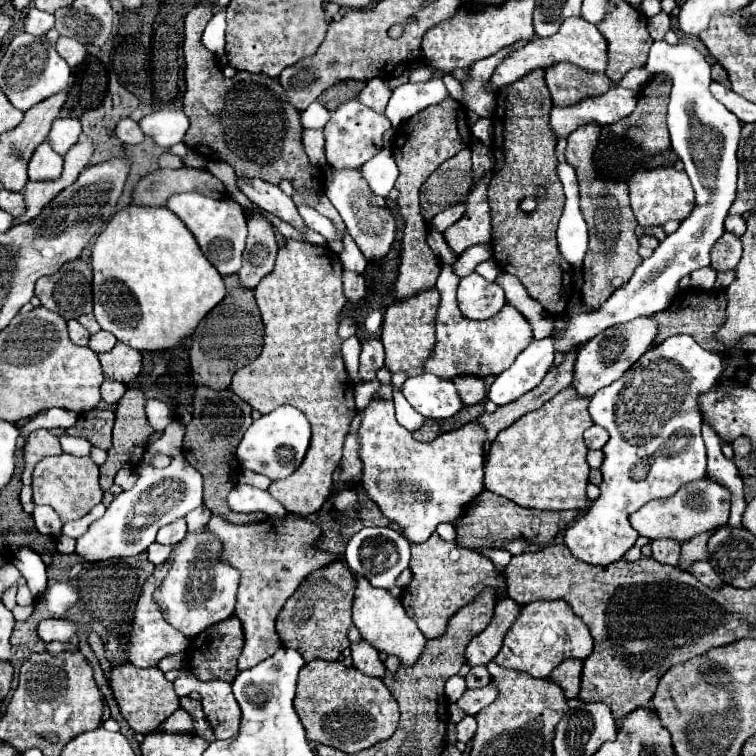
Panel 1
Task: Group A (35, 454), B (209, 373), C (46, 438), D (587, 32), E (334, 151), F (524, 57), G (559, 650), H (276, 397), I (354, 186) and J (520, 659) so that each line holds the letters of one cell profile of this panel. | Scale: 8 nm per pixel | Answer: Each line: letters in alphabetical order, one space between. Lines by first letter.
A C
B
D F
E
G J
H
I

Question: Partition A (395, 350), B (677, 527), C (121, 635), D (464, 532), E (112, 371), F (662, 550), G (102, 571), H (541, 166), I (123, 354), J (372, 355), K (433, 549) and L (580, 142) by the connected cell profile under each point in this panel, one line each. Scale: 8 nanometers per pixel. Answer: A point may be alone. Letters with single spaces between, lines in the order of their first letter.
A
B
C G
D
E I
F
H
J
K
L

